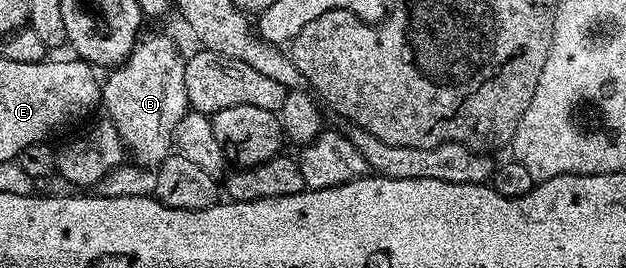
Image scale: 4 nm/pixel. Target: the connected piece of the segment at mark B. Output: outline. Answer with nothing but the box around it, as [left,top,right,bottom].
[102,36,190,166]

